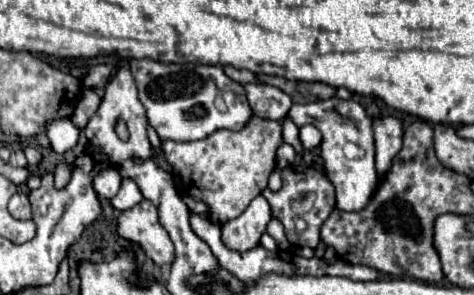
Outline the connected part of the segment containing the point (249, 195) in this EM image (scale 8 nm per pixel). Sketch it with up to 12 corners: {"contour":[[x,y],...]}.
{"contour":[[281,123],[161,141],[217,225],[267,187]]}

